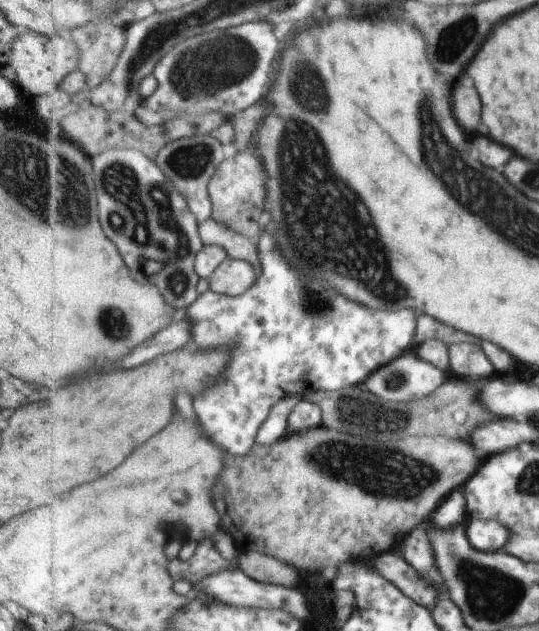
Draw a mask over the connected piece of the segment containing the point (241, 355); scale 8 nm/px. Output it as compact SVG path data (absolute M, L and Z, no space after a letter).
M266 233L258 243L259 260L261 261L261 276L258 277L258 281L255 286L252 286L245 293L238 296L230 296L225 294L218 294L215 292L205 292L199 299L196 299L195 303L192 303L191 308L187 310L187 319L192 327L192 339L196 341L197 346L201 346L203 350L211 350L212 348L219 348L223 344L232 344L235 349L233 350L232 367L228 369L228 375L224 375L224 383L218 383L220 387L212 387L212 391L206 391L200 399L196 399L194 405L194 411L198 415L198 423L202 425L202 429L206 431L206 439L214 445L222 445L224 451L232 451L232 453L248 453L256 441L256 435L258 435L258 429L262 427L262 423L268 419L268 413L270 413L270 407L280 401L280 397L293 396L294 393L304 393L306 389L332 389L332 391L338 391L338 389L346 389L346 387L354 387L354 385L360 385L364 383L364 379L374 373L376 369L380 369L382 365L388 365L390 361L399 359L404 351L414 351L412 343L414 343L414 335L416 335L416 313L412 309L400 309L400 311L378 311L370 310L364 305L352 302L349 298L346 298L343 294L340 294L333 286L324 285L327 283L319 274L312 275L307 269L297 267L296 269L290 267L288 261L280 255L278 247L276 247L276 241L270 233Z

